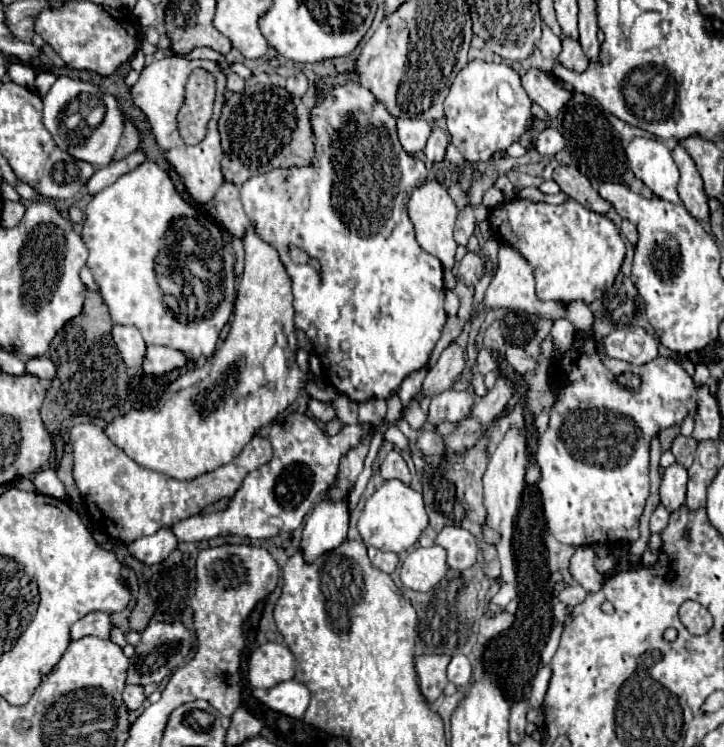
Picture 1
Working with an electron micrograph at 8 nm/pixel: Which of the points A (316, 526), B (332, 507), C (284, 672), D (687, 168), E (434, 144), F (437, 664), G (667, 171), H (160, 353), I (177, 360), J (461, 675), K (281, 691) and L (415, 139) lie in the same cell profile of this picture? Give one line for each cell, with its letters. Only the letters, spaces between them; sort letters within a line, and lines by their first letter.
A B
C
D
E
F
G
H I
J
K
L

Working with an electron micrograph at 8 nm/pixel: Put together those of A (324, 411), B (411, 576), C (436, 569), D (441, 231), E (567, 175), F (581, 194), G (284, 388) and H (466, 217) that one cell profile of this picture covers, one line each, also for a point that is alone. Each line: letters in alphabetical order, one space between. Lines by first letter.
A
B C
D
E F
G
H

